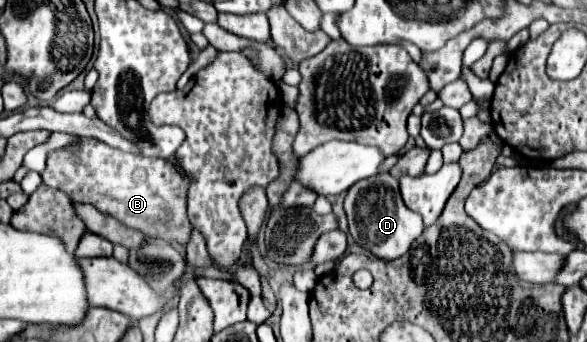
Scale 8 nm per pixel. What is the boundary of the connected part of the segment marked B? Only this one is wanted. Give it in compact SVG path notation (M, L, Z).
M82 139L76 159L70 159L62 149L48 155L42 181L52 189L64 191L74 203L90 203L152 239L188 243L192 231L186 217L188 177L180 175L170 161L124 153L98 139Z

